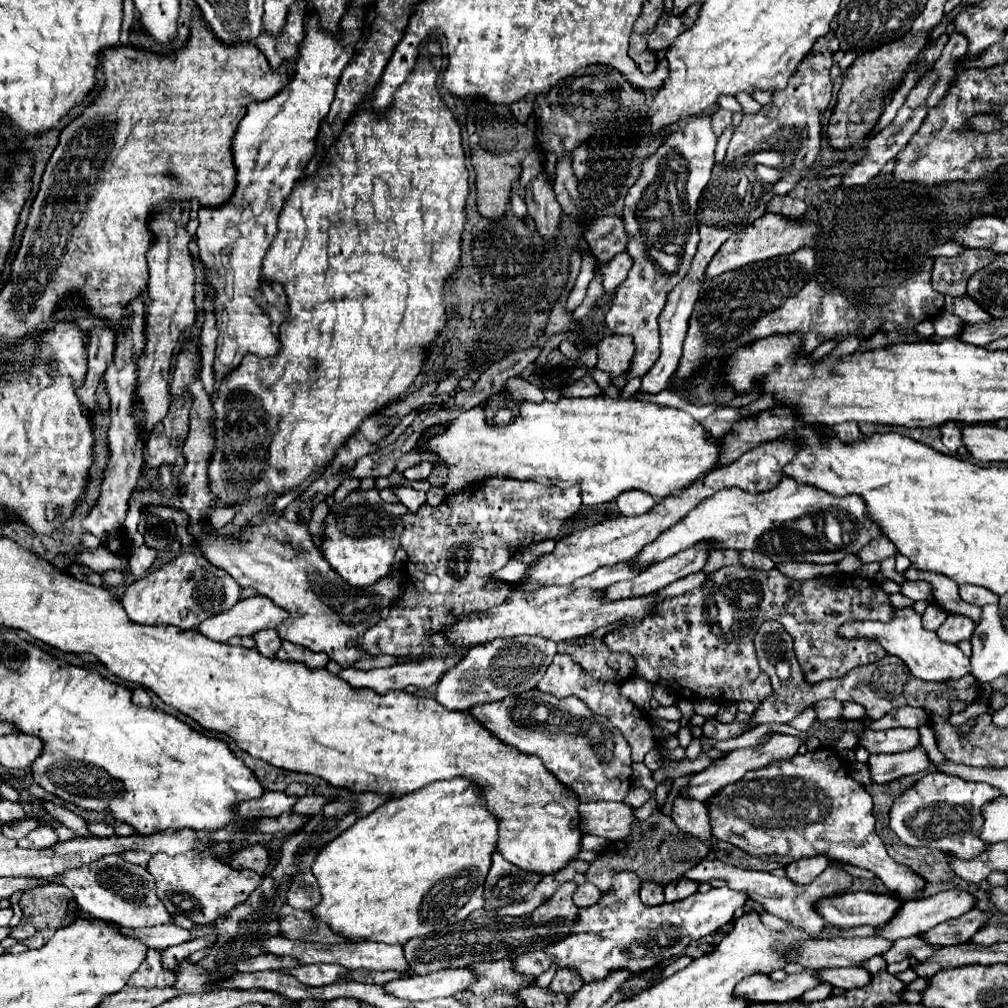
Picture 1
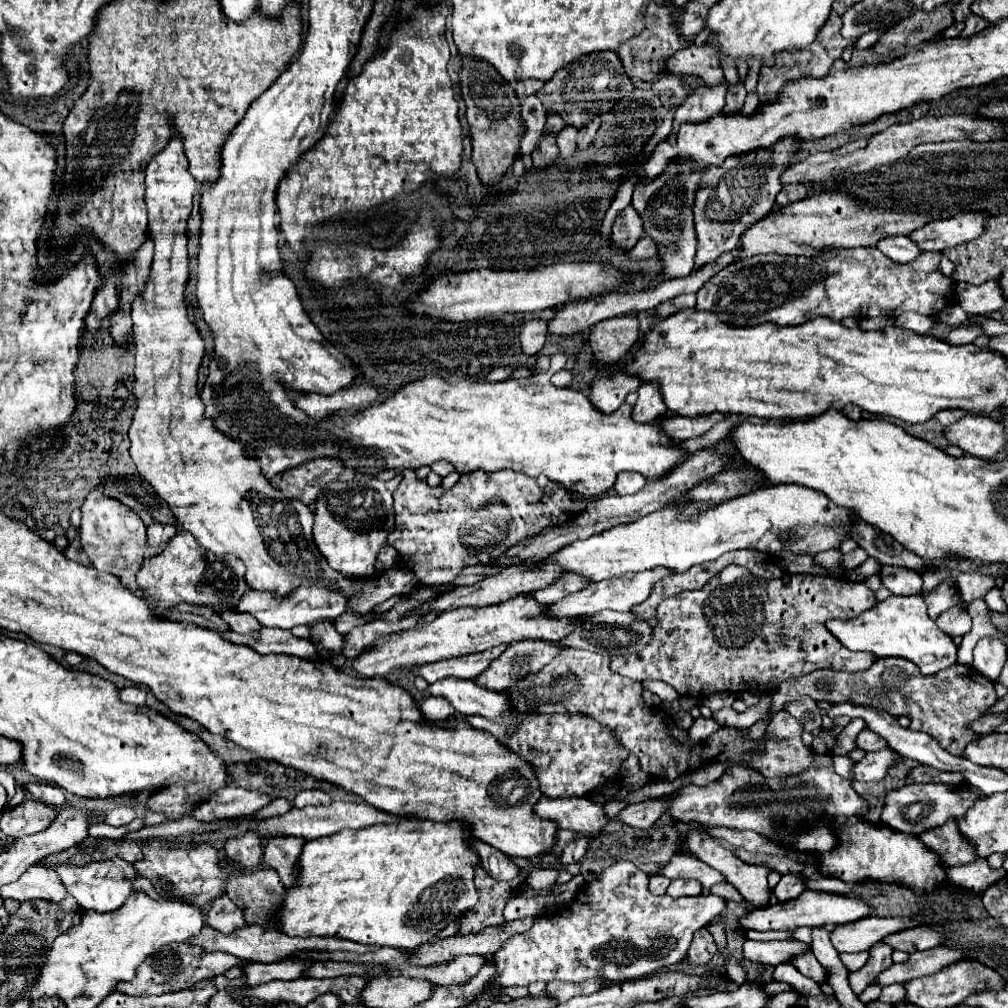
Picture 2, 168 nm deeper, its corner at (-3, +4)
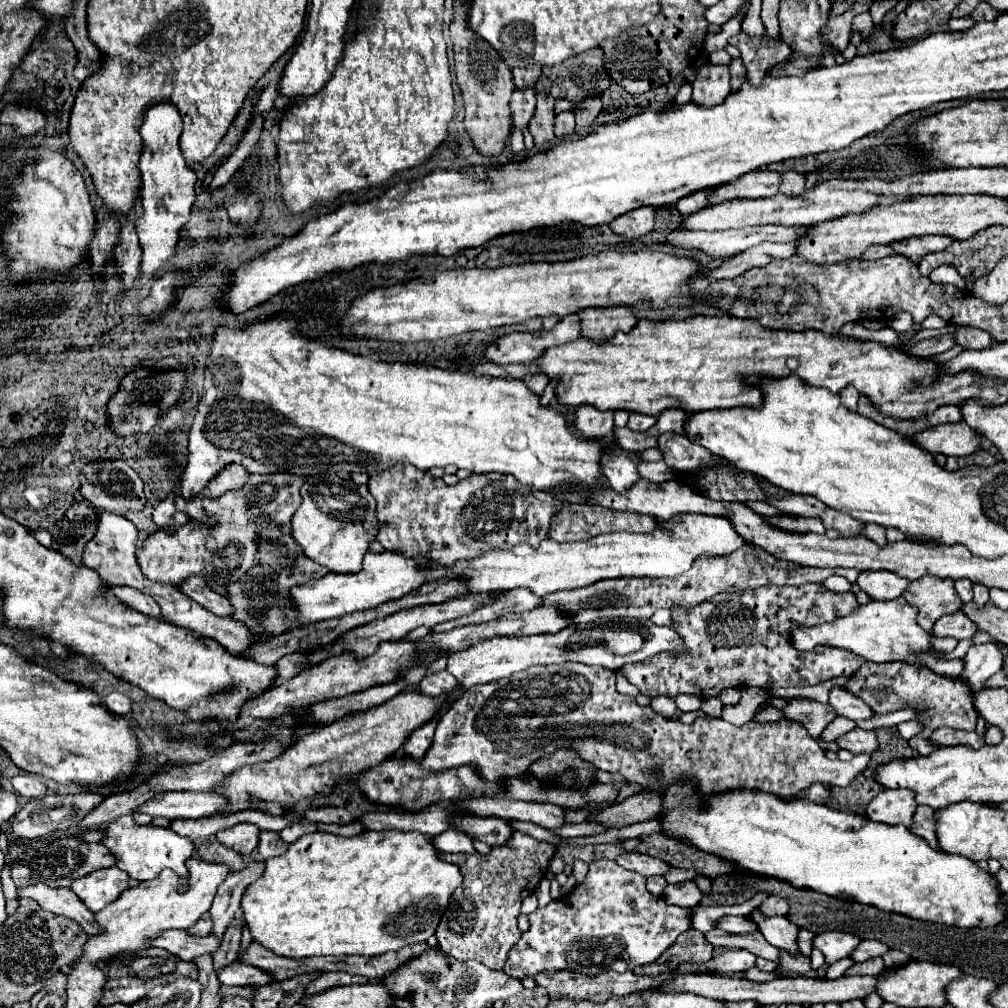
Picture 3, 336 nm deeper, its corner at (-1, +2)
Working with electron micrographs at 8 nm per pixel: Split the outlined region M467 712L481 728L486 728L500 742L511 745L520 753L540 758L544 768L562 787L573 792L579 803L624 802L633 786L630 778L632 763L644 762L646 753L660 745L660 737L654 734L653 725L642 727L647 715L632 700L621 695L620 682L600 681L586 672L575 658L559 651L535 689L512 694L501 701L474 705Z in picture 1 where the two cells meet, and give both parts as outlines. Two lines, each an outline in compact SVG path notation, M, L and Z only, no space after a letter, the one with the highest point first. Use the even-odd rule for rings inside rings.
M557 652L543 679L538 682L535 689L559 698L576 697L577 700L583 701L593 713L606 717L612 725L619 729L621 736L624 736L624 740L631 748L633 762L644 762L646 753L660 745L660 737L654 734L653 725L649 724L648 727L646 725L642 727L644 719L647 720L647 715L638 709L632 700L621 695L620 682L600 681L599 678L586 672L579 662L568 654Z
M538 689L525 693L512 694L501 701L493 701L474 705L467 709L469 716L486 728L492 736L500 742L511 745L520 753L540 758L541 764L562 787L573 792L579 803L596 801L624 802L631 783L631 748L621 736L619 729L612 725L604 716L593 713L583 701L576 697L559 698L549 693L542 693Z

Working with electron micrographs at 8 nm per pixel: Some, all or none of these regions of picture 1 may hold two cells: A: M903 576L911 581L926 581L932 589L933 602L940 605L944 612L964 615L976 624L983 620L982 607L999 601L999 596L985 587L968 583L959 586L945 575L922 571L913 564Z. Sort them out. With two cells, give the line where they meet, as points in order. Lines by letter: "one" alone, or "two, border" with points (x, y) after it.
A: two, border (959, 586), (959, 596), (966, 603), (976, 604), (981, 608)

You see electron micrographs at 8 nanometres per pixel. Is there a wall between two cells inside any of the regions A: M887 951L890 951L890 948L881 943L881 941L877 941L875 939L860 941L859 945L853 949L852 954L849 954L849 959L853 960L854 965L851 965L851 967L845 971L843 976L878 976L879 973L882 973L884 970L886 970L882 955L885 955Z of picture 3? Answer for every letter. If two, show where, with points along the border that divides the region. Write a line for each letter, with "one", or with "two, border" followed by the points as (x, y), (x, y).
A: two, border (881, 956), (873, 956), (867, 960), (854, 963)

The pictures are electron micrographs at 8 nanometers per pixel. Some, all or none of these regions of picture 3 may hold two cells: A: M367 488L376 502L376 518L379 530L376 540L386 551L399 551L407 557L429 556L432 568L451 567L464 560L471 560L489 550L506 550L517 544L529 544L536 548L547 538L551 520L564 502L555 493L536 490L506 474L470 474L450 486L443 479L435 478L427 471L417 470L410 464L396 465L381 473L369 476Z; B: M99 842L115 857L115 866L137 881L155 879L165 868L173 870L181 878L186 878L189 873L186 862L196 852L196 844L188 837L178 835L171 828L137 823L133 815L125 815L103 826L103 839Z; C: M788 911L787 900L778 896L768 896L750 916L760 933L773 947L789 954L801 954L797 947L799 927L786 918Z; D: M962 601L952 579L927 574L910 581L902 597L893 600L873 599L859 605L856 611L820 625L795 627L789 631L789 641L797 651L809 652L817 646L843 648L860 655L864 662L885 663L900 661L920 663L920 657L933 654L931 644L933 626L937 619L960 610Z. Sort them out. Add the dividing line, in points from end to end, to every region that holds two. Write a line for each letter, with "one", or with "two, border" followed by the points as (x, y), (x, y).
A: one
B: one
C: two, border (758, 908), (757, 911), (765, 916), (785, 916)
D: two, border (901, 597), (916, 609), (916, 622), (929, 632)

